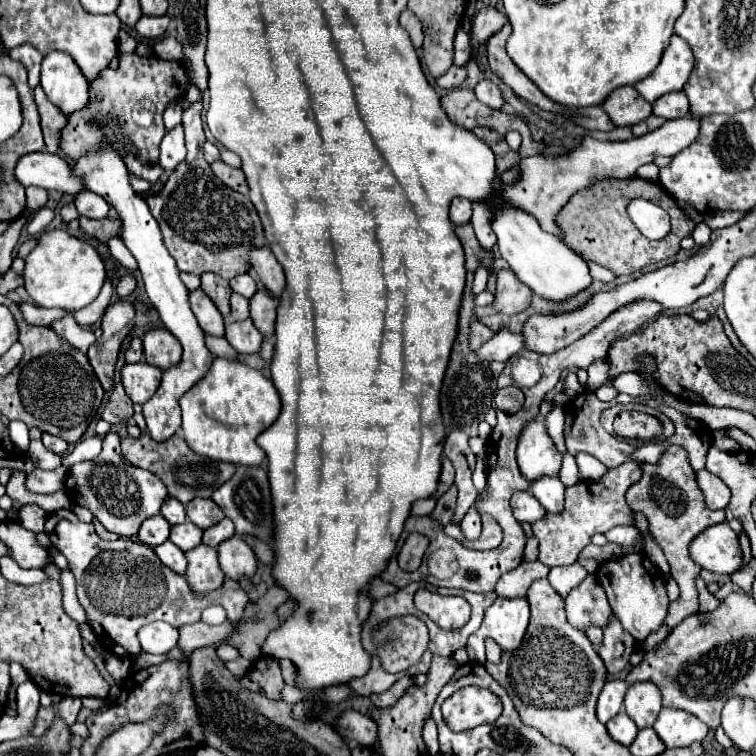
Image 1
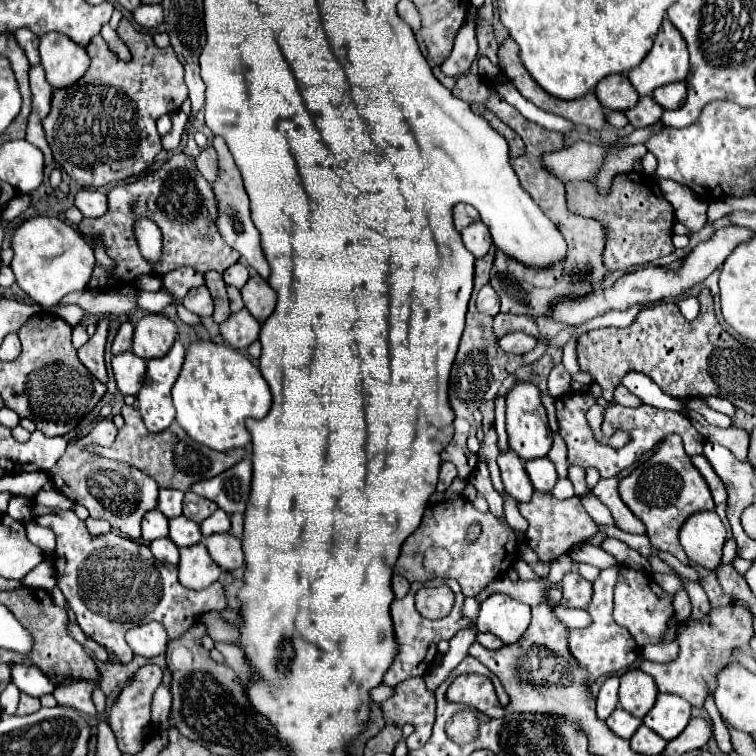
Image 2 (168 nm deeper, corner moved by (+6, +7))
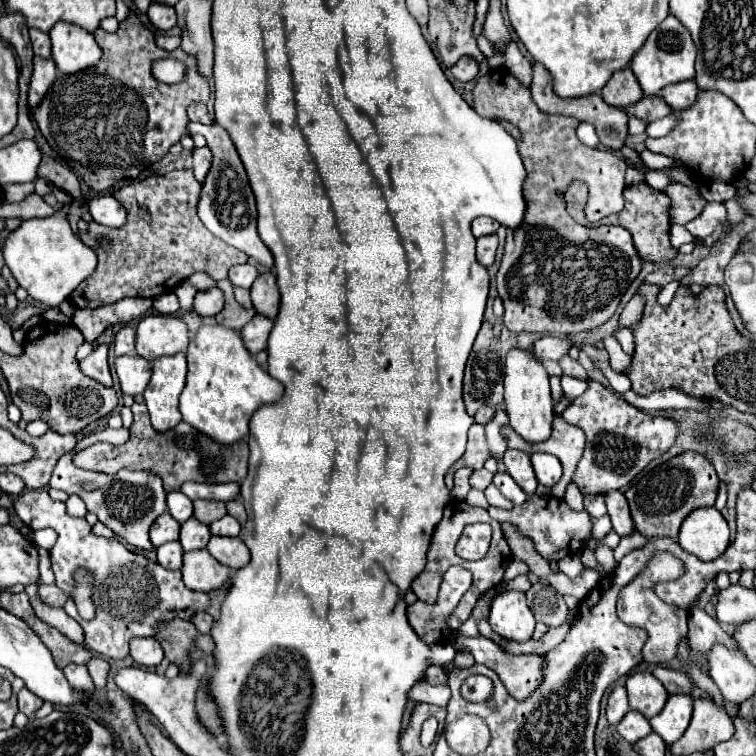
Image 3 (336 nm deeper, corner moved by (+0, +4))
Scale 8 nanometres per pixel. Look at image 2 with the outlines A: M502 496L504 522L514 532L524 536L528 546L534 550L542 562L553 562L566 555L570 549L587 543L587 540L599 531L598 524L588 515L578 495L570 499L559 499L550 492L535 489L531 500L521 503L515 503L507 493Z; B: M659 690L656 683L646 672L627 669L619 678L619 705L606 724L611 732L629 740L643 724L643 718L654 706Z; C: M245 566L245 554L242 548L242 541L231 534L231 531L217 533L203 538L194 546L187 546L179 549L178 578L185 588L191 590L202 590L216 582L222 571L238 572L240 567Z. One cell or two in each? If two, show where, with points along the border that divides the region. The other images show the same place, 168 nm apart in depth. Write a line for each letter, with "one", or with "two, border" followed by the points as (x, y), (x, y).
A: two, border (518, 503), (519, 513), (526, 521), (524, 535)
B: two, border (620, 707), (631, 713), (642, 719)
C: two, border (203, 541), (207, 552), (222, 570)

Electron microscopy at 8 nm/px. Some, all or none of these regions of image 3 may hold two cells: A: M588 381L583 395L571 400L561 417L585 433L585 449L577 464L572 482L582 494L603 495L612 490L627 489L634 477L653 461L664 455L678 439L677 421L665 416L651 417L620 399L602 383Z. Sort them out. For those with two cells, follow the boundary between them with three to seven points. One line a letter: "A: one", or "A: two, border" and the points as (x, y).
A: one

